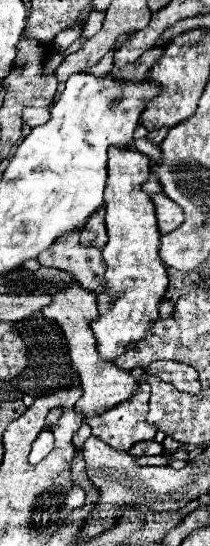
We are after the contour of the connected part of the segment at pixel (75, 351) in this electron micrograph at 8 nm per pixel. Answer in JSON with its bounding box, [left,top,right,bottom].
[41,283,139,421]

